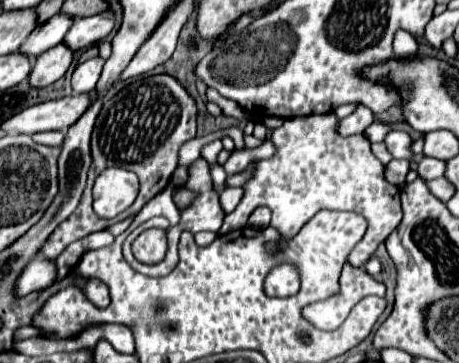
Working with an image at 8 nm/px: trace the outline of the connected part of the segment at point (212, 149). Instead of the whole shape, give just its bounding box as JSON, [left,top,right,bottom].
[201,140,223,164]

